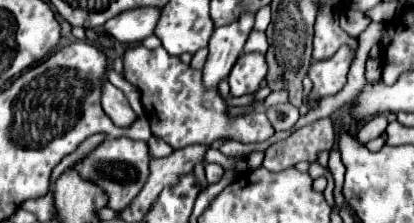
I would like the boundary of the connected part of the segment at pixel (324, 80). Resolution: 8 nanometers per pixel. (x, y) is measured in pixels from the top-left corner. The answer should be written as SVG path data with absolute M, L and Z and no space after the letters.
M342 46L330 60L314 62L310 66L308 76L314 82L314 88L310 92L310 105L322 96L334 96L344 88L352 56L354 52L348 46Z

